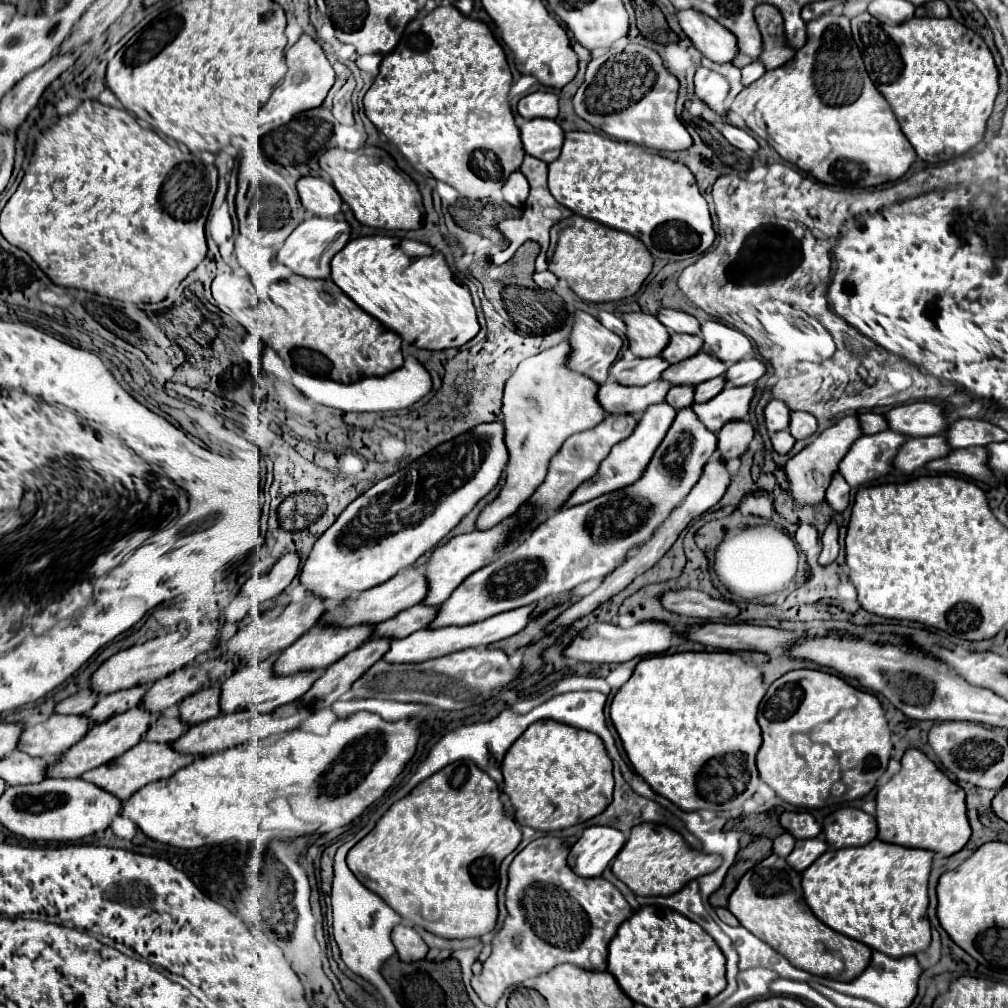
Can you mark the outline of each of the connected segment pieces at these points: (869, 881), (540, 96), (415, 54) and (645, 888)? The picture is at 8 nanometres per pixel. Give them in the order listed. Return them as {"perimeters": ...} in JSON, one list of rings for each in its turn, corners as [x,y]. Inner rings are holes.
{"perimeters":[[[[871,841],[863,847],[827,851],[803,871],[805,903],[827,927],[869,945],[889,957],[907,957],[931,945],[927,919],[927,883],[933,853],[885,841]]],[[[537,91],[537,93],[529,93],[527,97],[523,97],[517,105],[517,111],[521,117],[525,119],[535,119],[535,117],[547,117],[547,119],[555,119],[559,113],[559,105],[557,105],[557,95],[549,93],[549,91]]],[[[453,5],[437,7],[427,13],[425,19],[417,17],[407,27],[399,45],[383,57],[379,75],[375,77],[371,89],[363,97],[365,115],[369,121],[405,155],[405,159],[423,175],[431,175],[447,185],[455,187],[467,199],[485,199],[493,197],[495,191],[503,187],[503,181],[509,173],[517,171],[525,151],[515,127],[513,113],[509,107],[509,89],[511,89],[511,69],[505,57],[503,47],[495,41],[491,29],[483,21],[465,17]],[[475,150],[489,150],[501,161],[501,181],[481,181],[469,169],[469,155]],[[483,183],[487,189],[483,191]]],[[[641,823],[631,829],[631,835],[613,861],[613,875],[621,879],[635,895],[669,895],[681,891],[691,879],[713,873],[721,865],[721,855],[695,851],[687,841],[667,825]]]]}

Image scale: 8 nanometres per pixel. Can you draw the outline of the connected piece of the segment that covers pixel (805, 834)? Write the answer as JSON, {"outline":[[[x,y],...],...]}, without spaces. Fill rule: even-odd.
{"outline":[[[795,811],[795,813],[783,813],[781,825],[787,833],[791,833],[795,839],[811,839],[821,835],[821,825],[815,821],[815,817],[807,811]]]}

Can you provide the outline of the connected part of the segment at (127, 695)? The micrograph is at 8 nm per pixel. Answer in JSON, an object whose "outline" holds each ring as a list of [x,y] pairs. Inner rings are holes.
{"outline":[[[141,685],[139,687],[136,686],[135,689],[125,689],[125,691],[109,693],[109,695],[99,697],[97,705],[91,711],[87,711],[85,715],[91,717],[95,723],[103,723],[103,721],[107,721],[113,715],[125,713],[127,709],[137,707],[141,697],[143,697],[143,687]]]}

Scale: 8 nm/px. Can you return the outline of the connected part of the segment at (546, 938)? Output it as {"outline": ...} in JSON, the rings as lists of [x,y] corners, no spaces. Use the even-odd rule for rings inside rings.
{"outline":[[[541,837],[531,841],[523,851],[517,853],[517,857],[509,865],[509,887],[507,887],[507,911],[509,917],[505,919],[505,925],[497,931],[493,937],[493,953],[483,963],[481,975],[475,975],[471,979],[471,987],[481,997],[483,1003],[495,1007],[495,1003],[501,999],[503,991],[509,985],[519,985],[525,979],[539,977],[553,967],[561,963],[573,963],[581,969],[593,969],[593,971],[605,971],[607,969],[607,953],[609,943],[615,937],[619,925],[627,921],[633,915],[633,909],[621,895],[621,891],[609,883],[603,877],[577,877],[573,869],[567,863],[569,849],[563,847],[563,841],[559,837]],[[513,937],[521,937],[521,945],[515,949]],[[599,953],[601,961],[595,961],[593,955]]]}

